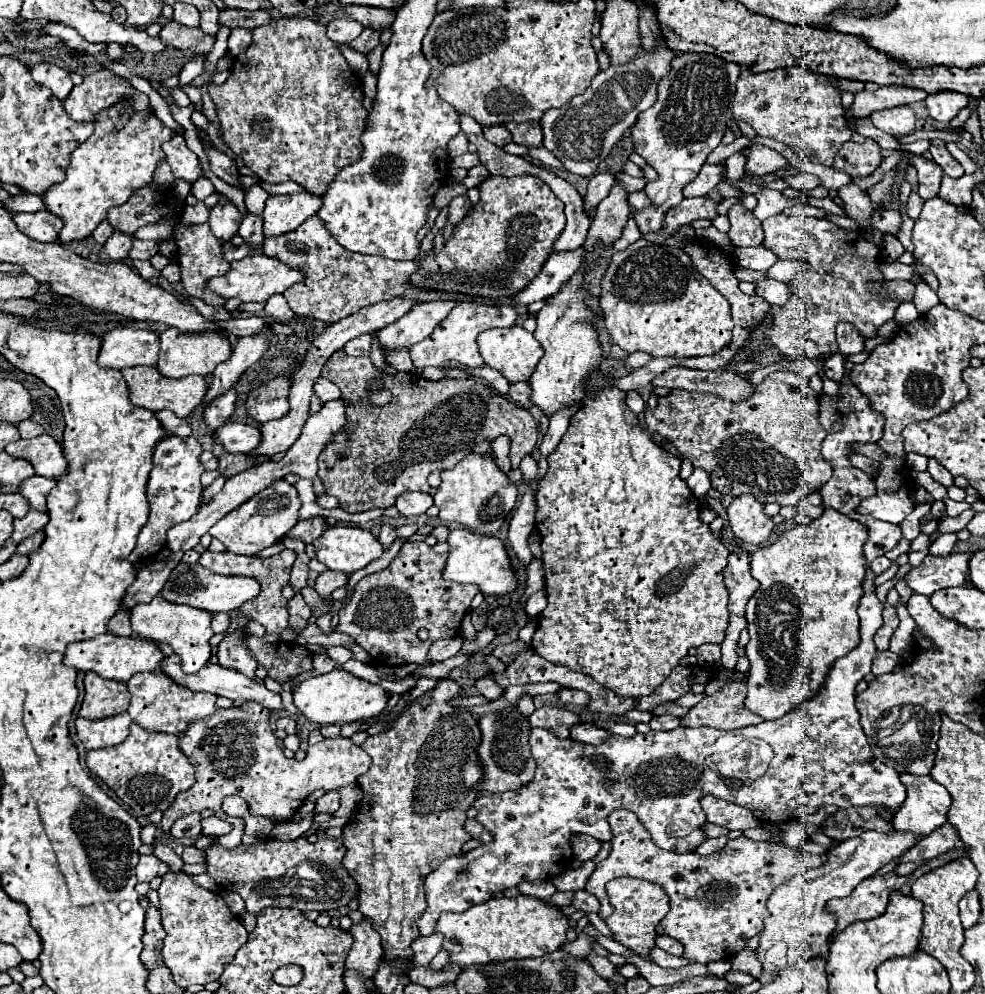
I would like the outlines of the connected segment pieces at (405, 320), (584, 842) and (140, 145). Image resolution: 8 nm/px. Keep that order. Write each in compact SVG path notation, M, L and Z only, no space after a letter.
M430 301L430 303L416 303L400 321L386 325L378 331L378 339L382 349L396 349L396 347L412 347L414 343L426 339L436 325L448 317L454 309L456 301Z
M576 835L572 837L572 851L580 861L594 859L596 853L600 851L600 841L596 841L590 835Z
M126 99L108 109L102 109L96 115L94 133L72 153L66 179L52 185L52 189L42 195L48 211L56 213L64 221L60 241L78 241L88 237L98 227L98 223L106 219L110 207L126 203L134 189L152 183L154 171L166 161L162 143L172 139L174 131L166 127L150 107L144 111L132 109L128 123L122 129L116 129L116 123L126 115L130 103L132 101Z

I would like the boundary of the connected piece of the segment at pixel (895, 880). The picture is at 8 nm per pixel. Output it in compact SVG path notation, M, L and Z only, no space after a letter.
M958 843L958 847L956 847L954 851L944 853L942 857L936 857L936 859L932 859L932 861L926 861L922 867L918 867L918 869L916 869L914 873L910 873L910 875L904 875L904 877L900 877L900 875L896 875L896 873L872 875L872 877L864 879L860 885L856 885L856 889L852 891L852 895L850 895L850 897L844 897L844 899L838 899L838 901L828 901L828 911L836 917L836 929L834 929L832 937L834 937L834 935L838 935L840 931L844 931L844 929L846 929L850 923L854 923L854 921L866 921L866 919L880 917L880 915L886 911L888 895L890 895L894 889L900 889L902 893L906 893L906 895L908 895L908 893L910 893L912 883L914 883L920 875L924 875L924 873L928 873L928 871L936 869L938 865L944 865L946 861L954 859L954 857L960 857L960 855L966 855L966 851L964 851L964 847Z

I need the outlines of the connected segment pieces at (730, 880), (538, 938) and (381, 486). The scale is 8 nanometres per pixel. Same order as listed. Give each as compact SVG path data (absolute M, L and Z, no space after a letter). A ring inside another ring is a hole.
M620 809L610 813L608 823L612 827L612 849L610 855L600 861L594 869L594 873L590 875L588 883L586 883L586 891L596 895L600 901L600 919L608 919L612 915L612 905L608 903L608 895L604 893L604 885L610 879L616 877L636 877L636 879L646 879L652 881L656 885L660 885L662 889L666 889L666 895L670 897L670 911L668 915L658 923L656 933L658 935L666 935L672 939L678 939L684 945L684 957L690 961L698 961L698 963L710 963L710 961L718 961L718 959L732 959L736 953L740 953L746 947L746 941L754 935L760 933L764 919L768 917L766 911L766 901L770 897L770 893L786 883L790 877L818 867L822 865L820 855L812 855L800 849L788 849L776 843L758 843L758 841L750 841L748 837L738 837L738 839L730 839L726 843L726 847L718 853L712 855L698 855L698 853L672 853L672 851L664 851L660 847L656 847L650 839L650 833L642 827L642 823L638 821L638 817L632 811Z
M528 895L488 899L462 913L442 913L436 923L436 931L444 935L442 947L448 951L448 963L458 965L460 969L552 953L566 943L566 929L568 919L560 909L544 905L540 899Z
M342 349L328 359L328 363L322 369L322 377L334 381L340 387L342 399L346 403L346 425L322 449L318 457L318 477L322 479L326 493L338 493L340 507L348 513L362 513L376 507L386 509L394 505L396 497L404 491L428 493L430 489L426 481L428 475L436 469L452 469L464 455L470 453L470 449L476 443L494 441L500 435L510 437L508 457L512 461L512 467L516 469L518 463L534 451L538 441L538 427L530 411L494 393L488 385L478 383L476 379L428 381L414 373L402 373L402 371L390 375L384 373L384 369L378 369L370 357L348 357ZM376 379L382 379L384 389L392 393L392 401L384 407L372 405L370 401L370 397L374 395L370 385Z

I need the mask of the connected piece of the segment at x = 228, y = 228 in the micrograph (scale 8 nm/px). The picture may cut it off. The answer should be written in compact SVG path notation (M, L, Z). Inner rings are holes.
M220 195L218 203L214 207L210 207L208 225L214 233L214 237L220 239L222 243L230 243L230 239L238 233L240 221L242 221L240 209L226 195Z

